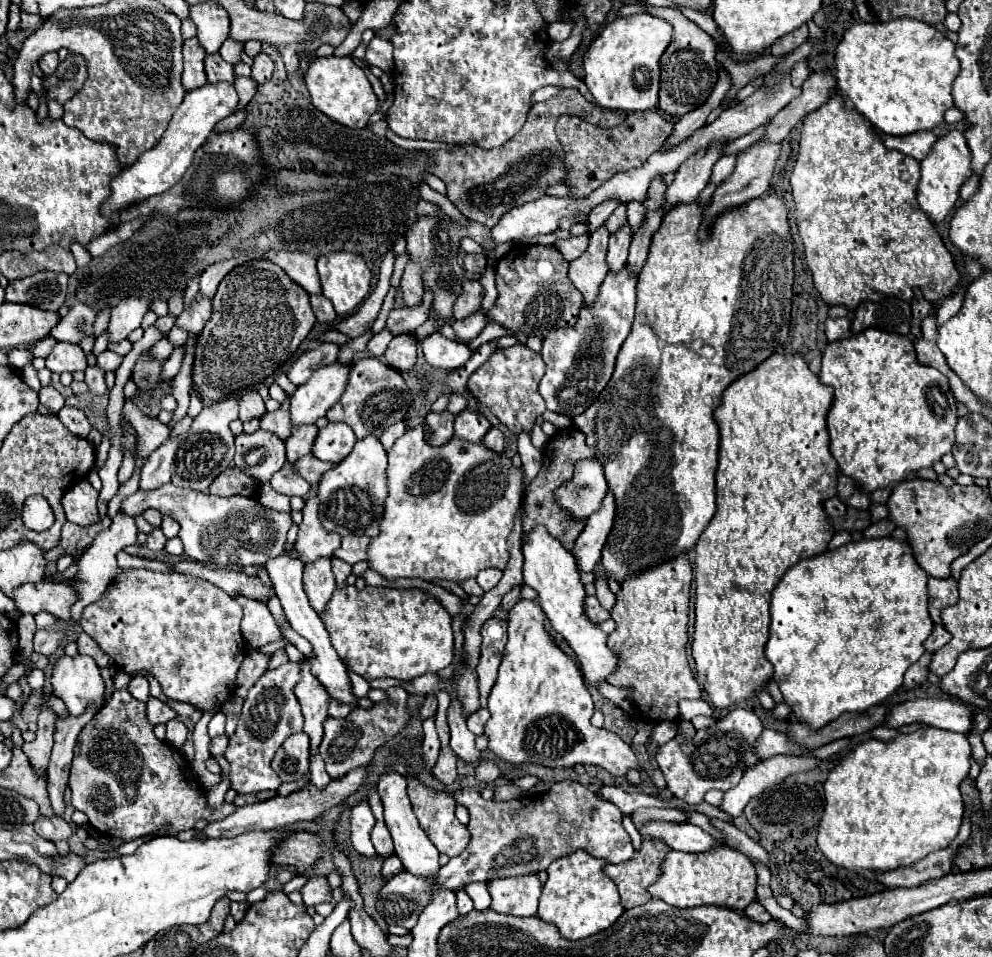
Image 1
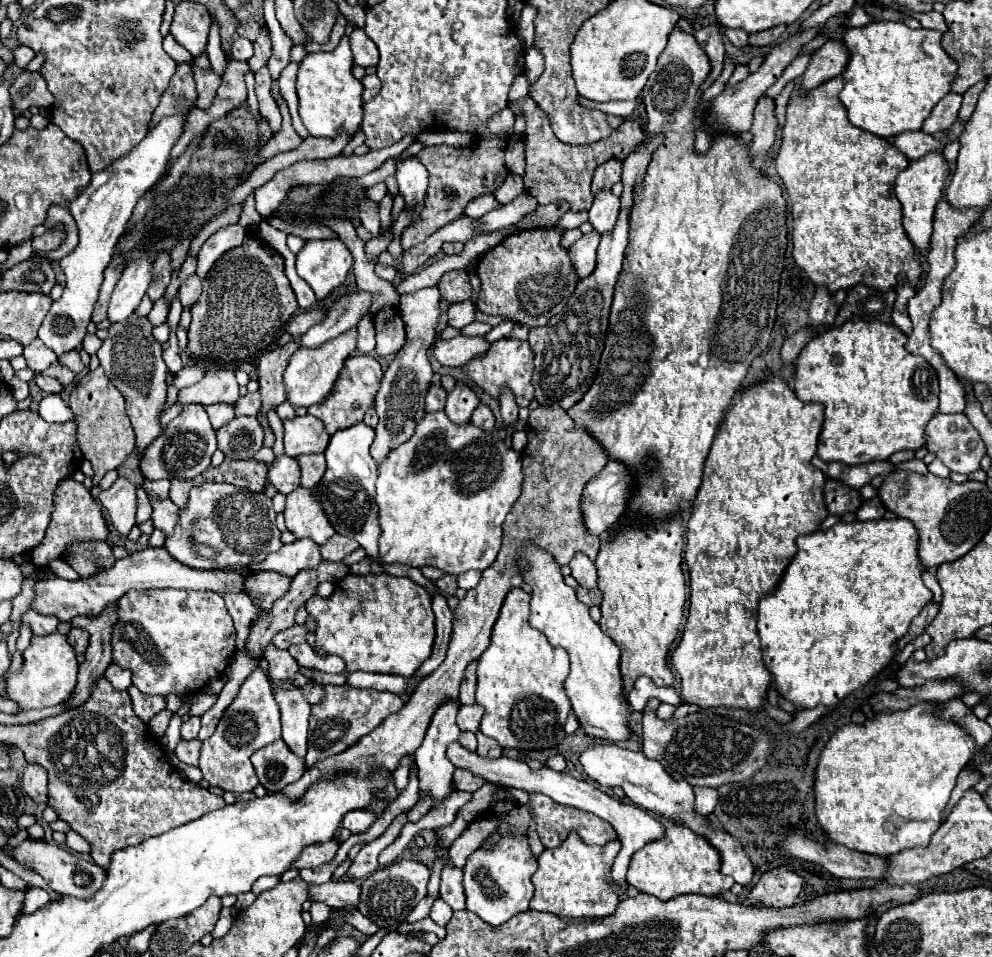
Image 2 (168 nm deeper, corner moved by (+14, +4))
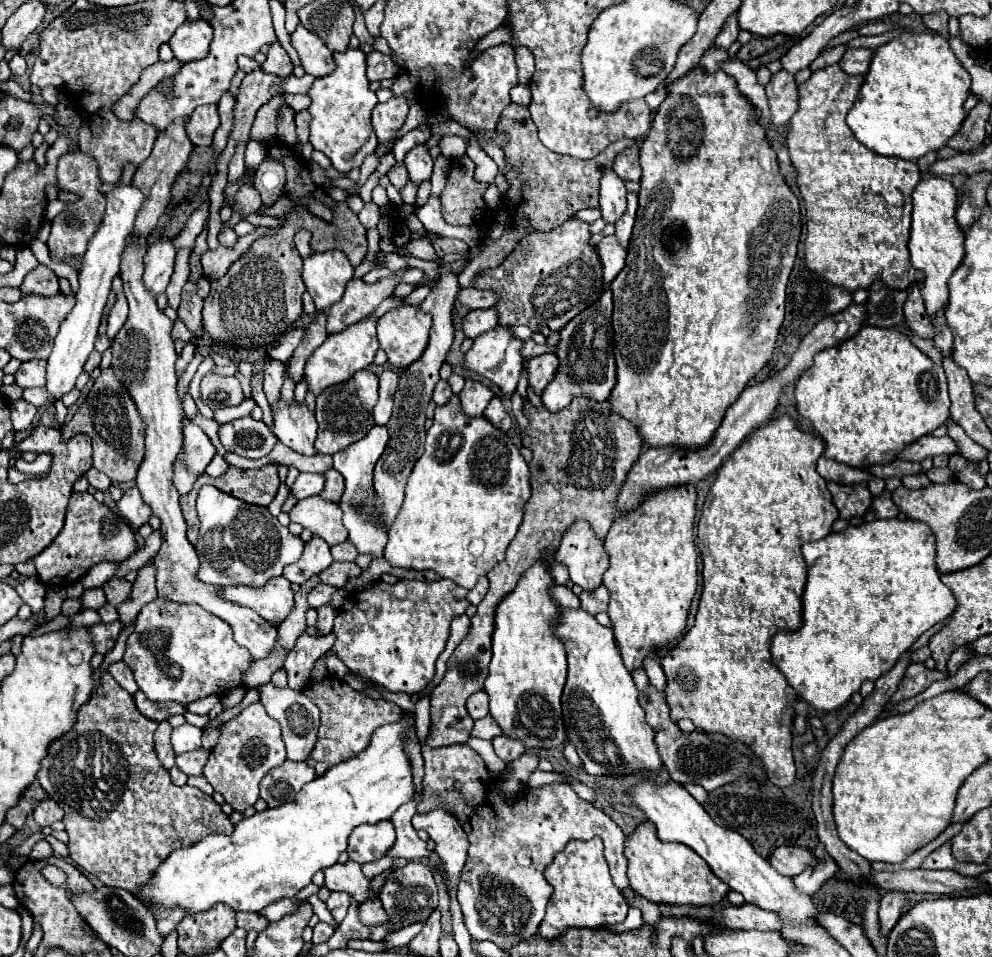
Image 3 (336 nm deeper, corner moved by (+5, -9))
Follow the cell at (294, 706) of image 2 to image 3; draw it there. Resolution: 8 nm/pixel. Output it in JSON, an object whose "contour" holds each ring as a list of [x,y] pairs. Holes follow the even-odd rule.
{"contour":[[[273,683],[257,687],[257,691],[259,691],[259,699],[261,699],[263,707],[267,709],[267,713],[281,723],[287,759],[289,761],[305,761],[309,751],[313,749],[315,741],[317,741],[319,709],[315,707],[315,703],[309,697],[305,697],[301,691],[295,691],[291,687],[275,687]]]}

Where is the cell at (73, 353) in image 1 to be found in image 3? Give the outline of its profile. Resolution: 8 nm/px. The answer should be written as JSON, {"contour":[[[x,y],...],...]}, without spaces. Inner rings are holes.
{"contour":[[[31,359],[31,361],[21,363],[21,367],[15,373],[15,385],[19,385],[21,389],[43,387],[45,385],[45,361]]]}

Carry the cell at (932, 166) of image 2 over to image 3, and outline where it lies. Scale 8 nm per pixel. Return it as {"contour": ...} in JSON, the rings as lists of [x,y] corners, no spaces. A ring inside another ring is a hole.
{"contour":[[[923,177],[913,191],[913,223],[911,223],[909,253],[911,253],[911,265],[925,273],[921,295],[929,317],[937,315],[937,311],[947,305],[949,299],[947,281],[965,257],[963,249],[965,237],[961,227],[957,225],[955,209],[957,209],[957,189],[941,177]]]}

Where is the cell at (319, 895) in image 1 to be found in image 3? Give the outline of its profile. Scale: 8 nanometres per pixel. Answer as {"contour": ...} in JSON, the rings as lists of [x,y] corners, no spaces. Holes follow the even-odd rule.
{"contour":[[[371,899],[369,903],[361,903],[359,905],[359,919],[365,925],[371,925],[371,927],[377,927],[377,925],[387,925],[389,927],[391,925],[379,899]]]}

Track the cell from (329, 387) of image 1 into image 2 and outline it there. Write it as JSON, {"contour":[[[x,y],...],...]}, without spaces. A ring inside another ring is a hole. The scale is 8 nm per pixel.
{"contour":[[[356,328],[344,332],[342,336],[334,338],[332,342],[326,342],[324,346],[318,346],[318,348],[312,348],[312,350],[298,348],[296,354],[292,354],[290,364],[284,372],[284,388],[286,388],[288,402],[294,408],[300,408],[300,406],[308,408],[308,406],[322,402],[330,394],[346,358],[354,352],[354,348],[356,348]]]}

